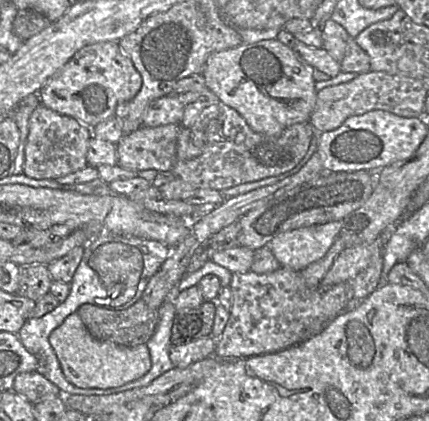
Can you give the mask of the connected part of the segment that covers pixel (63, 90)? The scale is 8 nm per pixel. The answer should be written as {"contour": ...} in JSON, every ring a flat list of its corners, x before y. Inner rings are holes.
{"contour":[[117,41,88,44,74,55,39,90,42,105,70,116,88,127,115,114,116,106,131,100,142,86,142,77]]}

